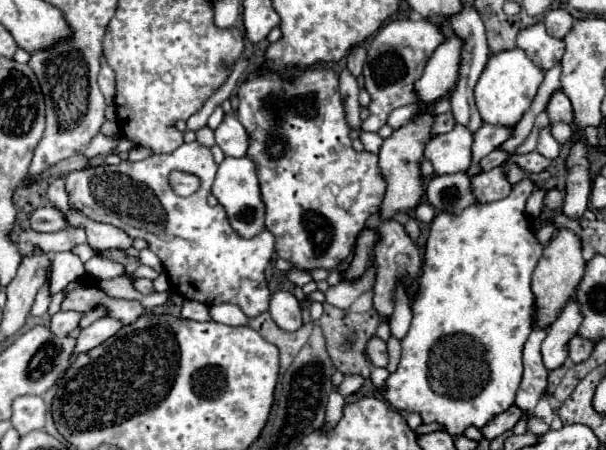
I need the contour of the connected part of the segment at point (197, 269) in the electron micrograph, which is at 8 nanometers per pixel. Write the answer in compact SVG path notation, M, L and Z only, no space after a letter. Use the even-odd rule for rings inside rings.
M189 142L171 154L155 154L141 162L125 160L115 168L93 166L75 170L65 176L65 182L69 202L75 210L91 220L113 224L131 238L149 242L149 248L159 256L169 274L173 292L209 306L233 302L253 318L269 308L263 270L273 256L275 238L269 230L263 230L259 236L245 240L229 226L223 206L207 204L215 174L217 164L213 162L211 150ZM173 170L195 174L201 182L199 190L187 198L177 196L169 184Z

